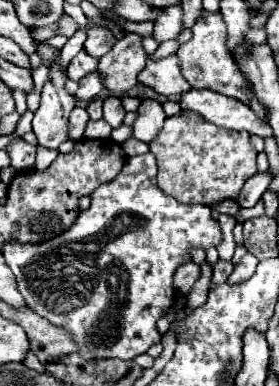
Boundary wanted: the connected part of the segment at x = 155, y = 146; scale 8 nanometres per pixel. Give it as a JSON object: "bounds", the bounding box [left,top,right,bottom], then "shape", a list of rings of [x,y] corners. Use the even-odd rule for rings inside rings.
{"bounds":[148,111,258,205],"shape":[[[180,111],[178,115],[166,117],[162,131],[148,143],[150,151],[156,157],[158,165],[158,187],[172,195],[180,203],[200,203],[214,205],[224,199],[234,199],[246,179],[256,175],[256,155],[258,151],[250,143],[250,135],[246,131],[226,131],[214,123],[204,121],[194,111]]]}

